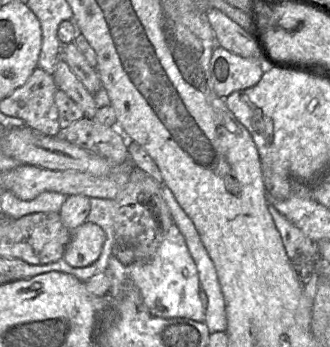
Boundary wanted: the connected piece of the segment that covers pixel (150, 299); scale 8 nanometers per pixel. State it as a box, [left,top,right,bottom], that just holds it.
[105,223,206,322]

